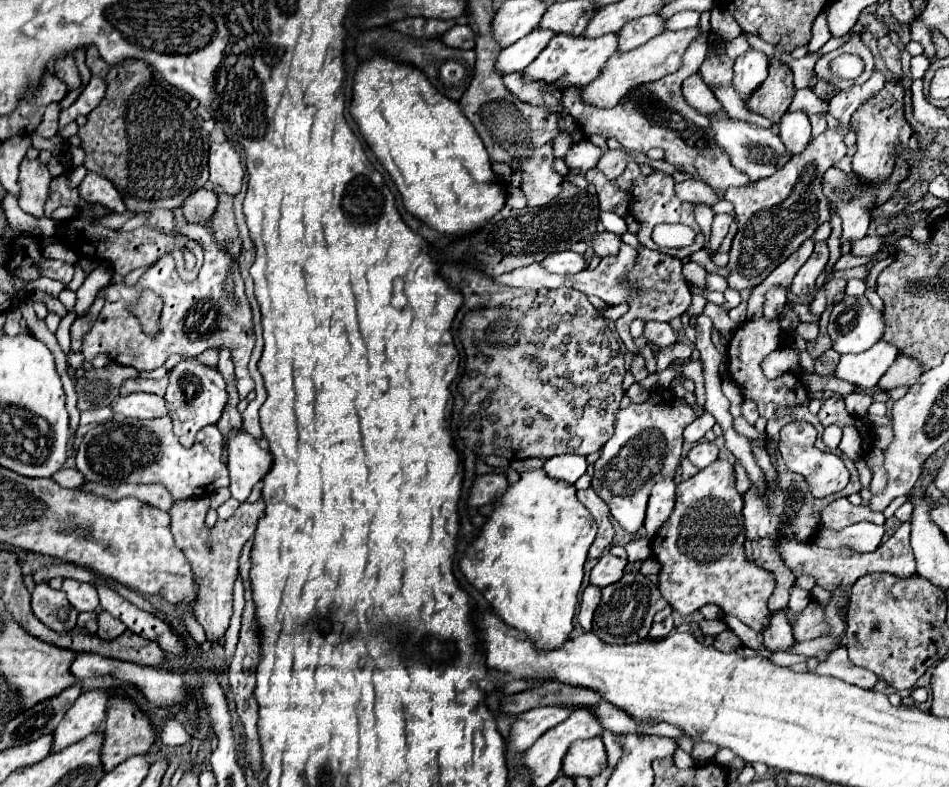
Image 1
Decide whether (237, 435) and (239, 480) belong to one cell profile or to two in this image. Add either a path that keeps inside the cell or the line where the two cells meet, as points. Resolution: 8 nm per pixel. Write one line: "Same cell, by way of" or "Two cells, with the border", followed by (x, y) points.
Same cell, by way of (248, 467)

